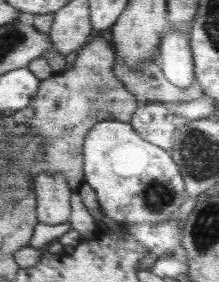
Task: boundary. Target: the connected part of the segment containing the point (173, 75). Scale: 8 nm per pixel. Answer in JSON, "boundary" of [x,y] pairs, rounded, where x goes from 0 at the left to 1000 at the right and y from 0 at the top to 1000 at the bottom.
{"boundary":[[[772,99],[703,206],[763,287],[817,312],[863,309],[890,280],[863,131],[863,113]]]}

